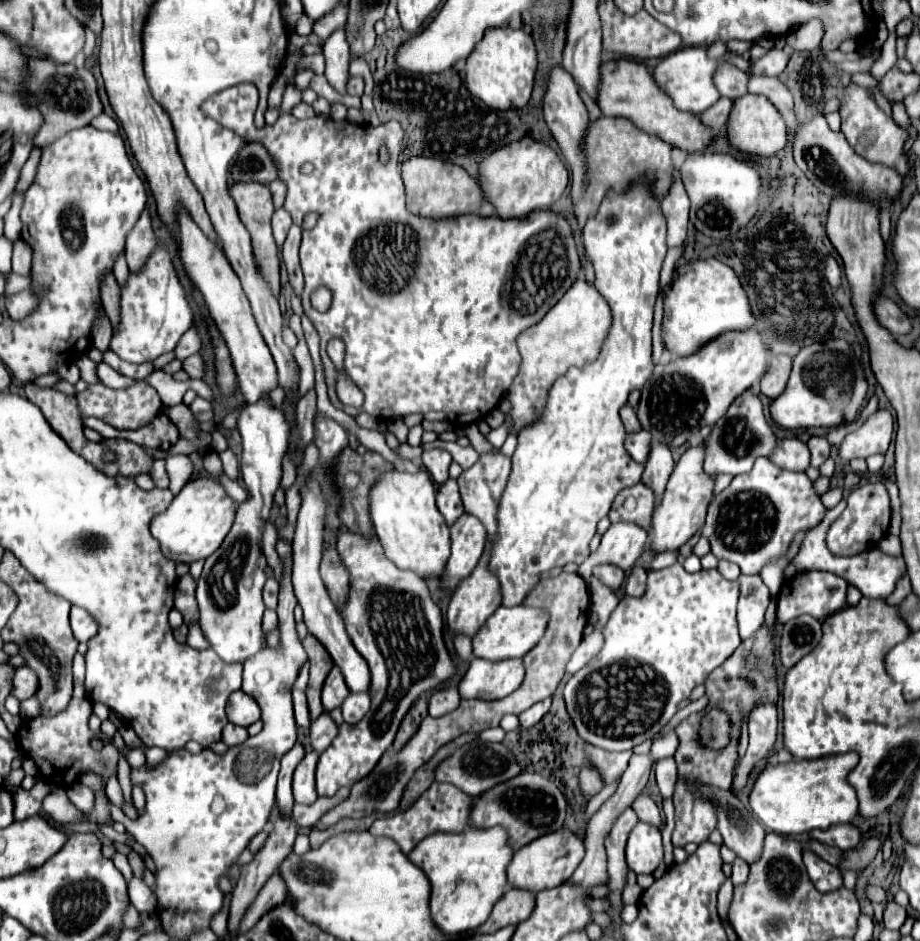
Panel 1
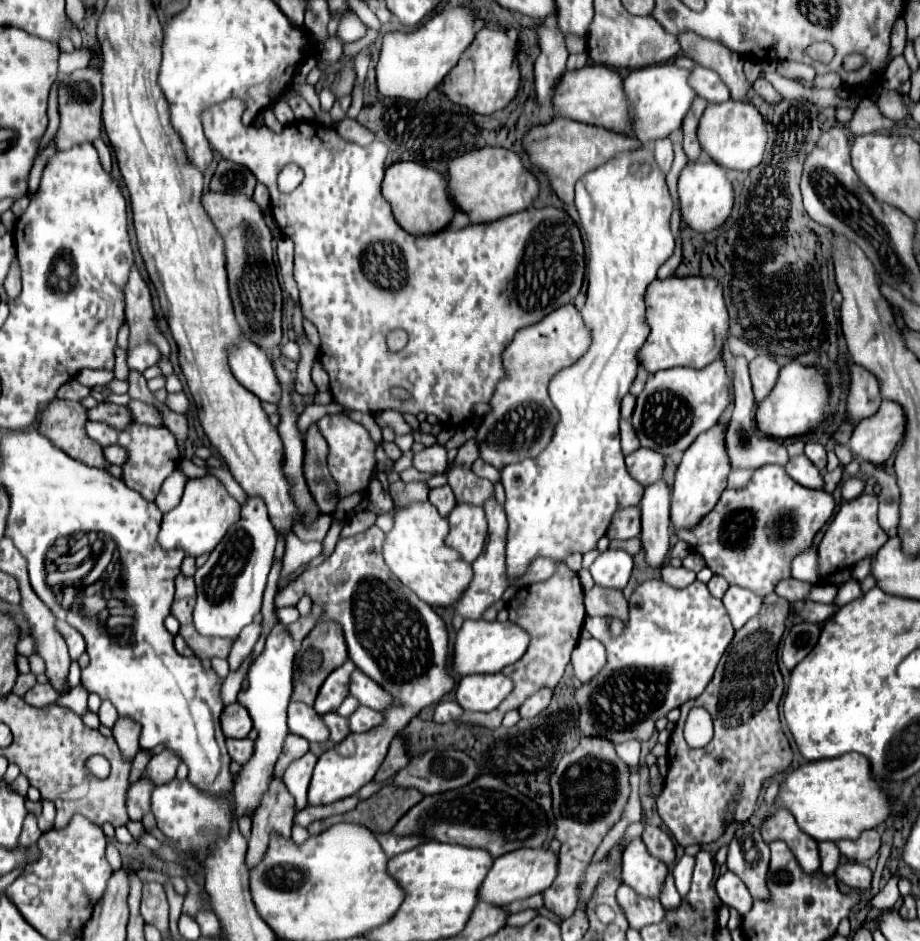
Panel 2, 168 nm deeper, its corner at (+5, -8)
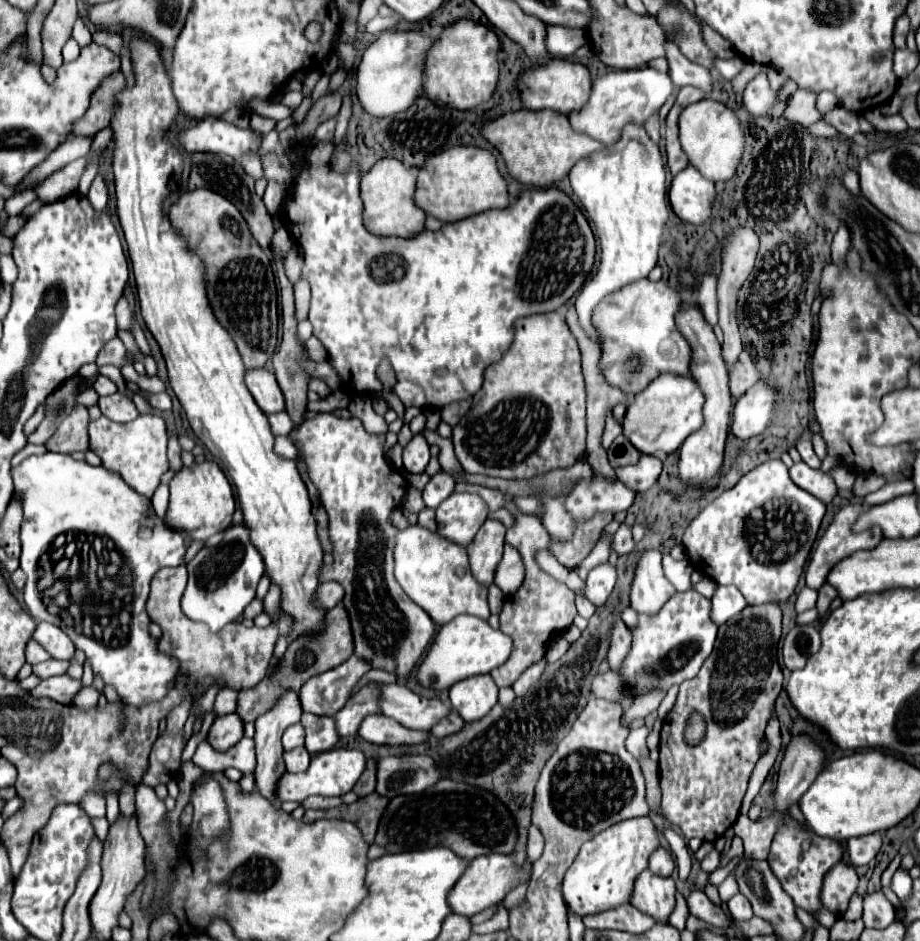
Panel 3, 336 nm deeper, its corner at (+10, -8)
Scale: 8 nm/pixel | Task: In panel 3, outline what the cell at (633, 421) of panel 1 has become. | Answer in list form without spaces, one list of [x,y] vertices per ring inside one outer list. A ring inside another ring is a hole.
[[[621,434],[613,440],[613,444],[609,446],[609,462],[613,468],[619,466],[627,466],[627,464],[635,464],[639,460],[639,450],[635,450],[635,446],[631,446],[631,442]]]

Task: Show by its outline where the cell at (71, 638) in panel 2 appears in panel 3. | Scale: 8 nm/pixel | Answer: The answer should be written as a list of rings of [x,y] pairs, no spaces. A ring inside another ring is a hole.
[[[39,622],[35,632],[33,632],[33,638],[57,660],[71,660],[73,658],[73,652],[75,652],[75,646],[71,642],[71,638],[55,624],[49,624],[49,622]]]

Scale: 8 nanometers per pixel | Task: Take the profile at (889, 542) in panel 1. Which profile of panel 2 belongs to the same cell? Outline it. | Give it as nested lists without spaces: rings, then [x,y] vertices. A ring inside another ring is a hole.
[[[865,558],[856,563],[851,568],[851,575],[857,580],[866,578],[870,573],[870,566],[872,564],[872,558]]]

